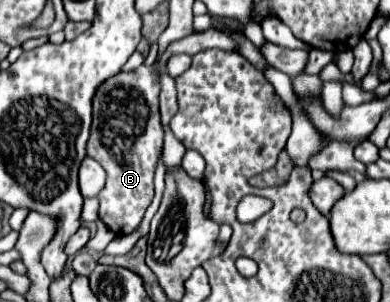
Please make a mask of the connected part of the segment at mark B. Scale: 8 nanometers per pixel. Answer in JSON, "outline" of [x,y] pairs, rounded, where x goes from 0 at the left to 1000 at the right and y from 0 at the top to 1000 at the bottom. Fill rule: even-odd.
{"outline":[[[531,96],[521,109],[495,109],[495,116],[479,116],[469,129],[433,142],[433,156],[408,189],[408,202],[397,202],[387,215],[362,215],[351,235],[331,235],[331,242],[310,235],[254,281],[254,301],[244,308],[244,328],[238,328],[238,414],[233,414],[233,447],[223,467],[223,513],[238,520],[249,540],[259,540],[259,553],[274,566],[274,606],[269,606],[264,632],[249,646],[249,659],[254,659],[254,725],[274,752],[285,752],[285,765],[336,772],[356,745],[372,692],[382,685],[382,672],[392,659],[392,579],[397,579],[413,480],[418,480],[418,427],[413,427],[413,401],[408,401],[408,242],[428,235],[428,195],[438,195],[438,182],[510,175],[510,169],[541,162],[541,156],[603,169],[597,129],[587,129],[567,103]]]}

